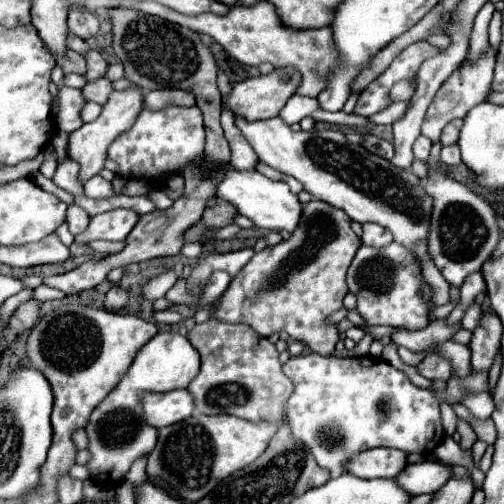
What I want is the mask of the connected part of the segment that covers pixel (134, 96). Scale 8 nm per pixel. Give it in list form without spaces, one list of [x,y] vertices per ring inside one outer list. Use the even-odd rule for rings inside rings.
[[[132,86],[128,90],[122,92],[112,92],[112,96],[108,98],[108,102],[102,106],[102,114],[94,120],[84,124],[80,130],[72,132],[68,138],[68,158],[80,164],[80,182],[86,184],[90,178],[98,176],[100,170],[104,168],[106,162],[106,150],[108,146],[116,140],[116,136],[120,136],[122,132],[130,130],[136,116],[142,110],[142,90],[138,86]]]

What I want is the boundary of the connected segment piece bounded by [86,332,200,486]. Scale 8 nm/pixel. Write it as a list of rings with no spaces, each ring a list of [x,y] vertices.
[[[158,332],[150,342],[146,342],[130,368],[124,372],[120,382],[112,388],[112,392],[94,408],[88,424],[88,452],[90,460],[86,464],[90,472],[90,480],[98,486],[106,486],[108,482],[114,482],[114,468],[116,468],[116,484],[120,484],[130,466],[142,458],[148,456],[156,442],[158,442],[158,430],[150,426],[144,418],[142,410],[142,392],[170,392],[176,388],[188,388],[188,384],[196,378],[200,370],[200,356],[196,348],[188,342],[186,336],[178,332]]]

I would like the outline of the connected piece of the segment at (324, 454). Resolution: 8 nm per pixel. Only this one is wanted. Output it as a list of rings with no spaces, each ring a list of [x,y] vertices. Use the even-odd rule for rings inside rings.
[[[302,354],[302,356],[290,356],[290,360],[284,364],[284,374],[294,384],[294,394],[290,396],[286,404],[286,424],[292,428],[294,438],[304,442],[310,452],[314,454],[316,462],[322,468],[328,468],[332,478],[344,474],[342,464],[356,452],[366,448],[396,448],[404,450],[406,454],[418,452],[418,454],[430,454],[438,444],[444,440],[444,428],[440,420],[440,402],[456,404],[460,400],[464,382],[456,382],[456,378],[448,380],[446,392],[430,392],[424,388],[418,388],[410,382],[410,378],[390,366],[384,360],[378,358],[336,358],[336,356],[320,356],[320,354]]]

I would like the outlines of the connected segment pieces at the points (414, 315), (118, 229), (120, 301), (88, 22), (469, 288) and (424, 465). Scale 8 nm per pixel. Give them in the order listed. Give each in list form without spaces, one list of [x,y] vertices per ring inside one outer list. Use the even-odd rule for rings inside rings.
[[[392,242],[384,250],[370,250],[366,246],[360,246],[348,270],[348,288],[352,294],[358,292],[356,310],[372,326],[402,326],[406,330],[422,330],[424,326],[428,326],[428,308],[420,298],[416,262],[412,262],[412,254],[408,254],[404,246],[396,246],[396,242]]]
[[[116,208],[110,212],[102,212],[92,216],[88,234],[84,238],[76,238],[76,242],[92,242],[92,240],[126,240],[130,230],[138,222],[138,214],[134,210]]]
[[[114,284],[114,286],[108,290],[106,298],[104,298],[104,306],[106,306],[106,308],[114,308],[114,310],[124,308],[128,302],[130,302],[130,294],[128,294],[128,290],[120,288],[118,284]]]
[[[70,10],[68,18],[70,32],[80,36],[82,40],[88,40],[98,32],[98,18],[88,10]]]
[[[480,272],[470,274],[470,276],[464,280],[462,288],[460,288],[460,302],[458,302],[458,306],[452,310],[452,314],[448,316],[448,320],[450,320],[450,322],[462,320],[464,312],[470,308],[470,304],[474,302],[474,298],[476,298],[480,292],[484,292],[484,290],[486,290],[486,286],[484,286],[482,274],[480,274]]]
[[[420,462],[408,464],[398,476],[396,482],[408,494],[432,494],[450,478],[450,468],[442,462]]]

